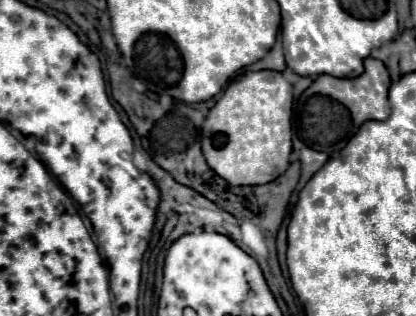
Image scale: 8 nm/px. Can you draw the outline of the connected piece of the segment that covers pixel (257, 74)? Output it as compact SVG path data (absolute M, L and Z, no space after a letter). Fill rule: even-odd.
M247 71L237 79L233 79L203 123L201 147L207 165L231 185L265 185L275 181L289 165L291 105L293 105L293 87L277 71Z

